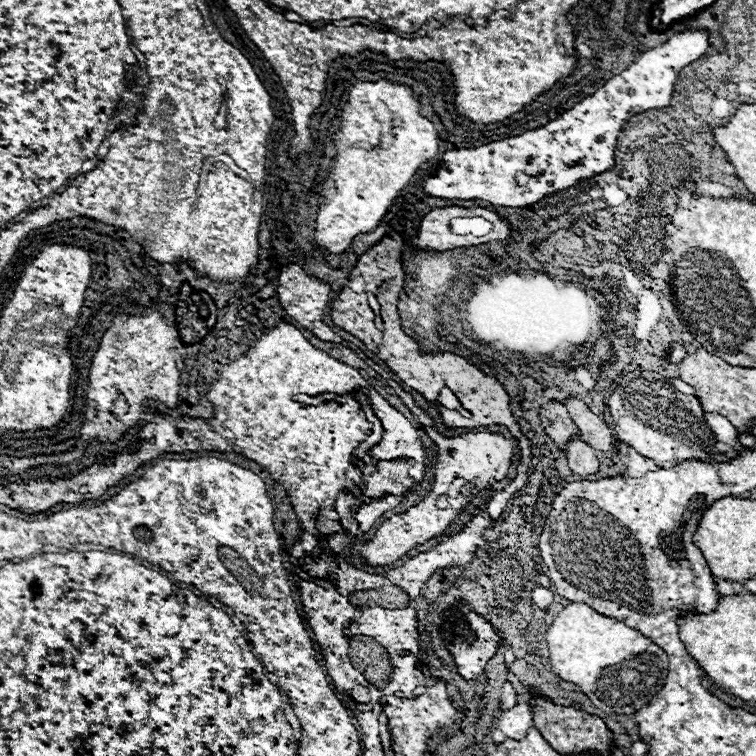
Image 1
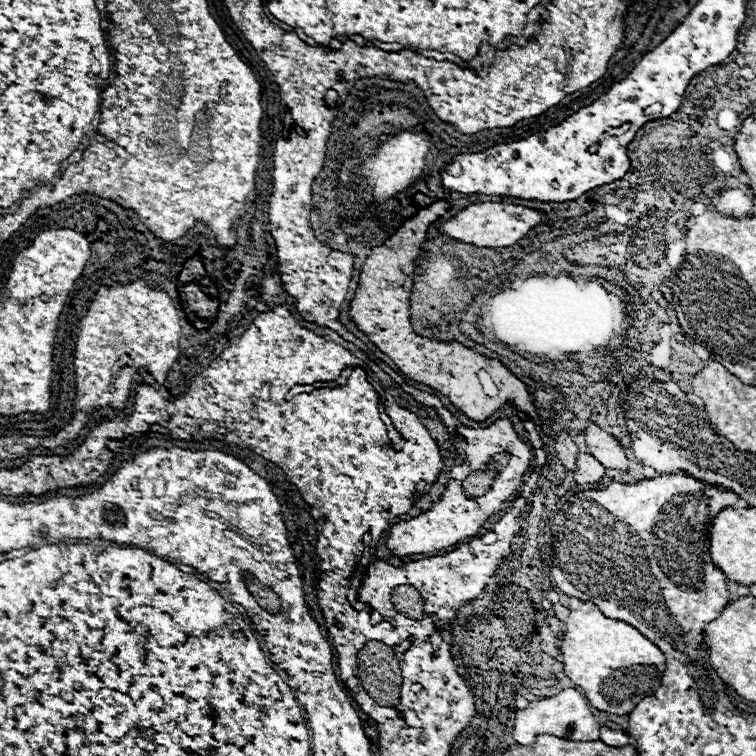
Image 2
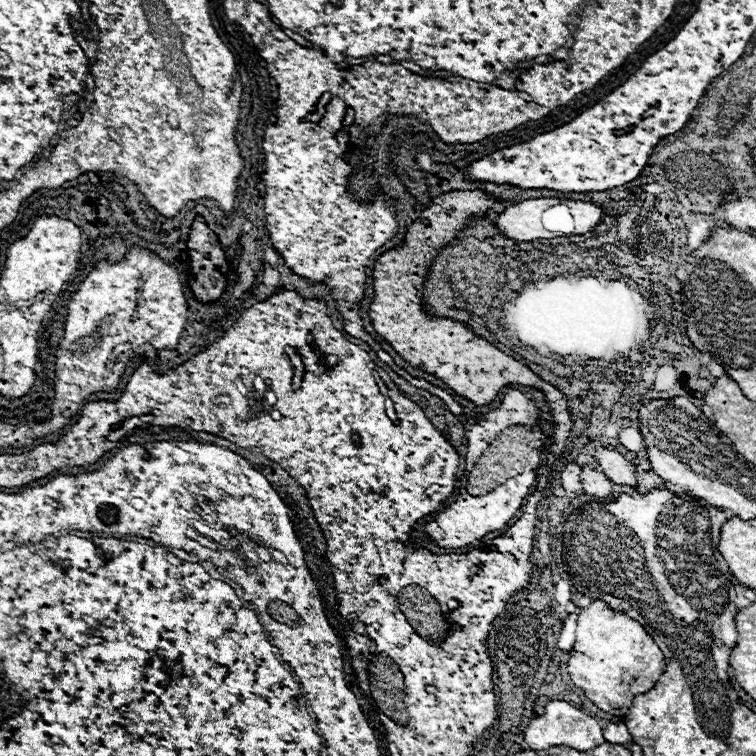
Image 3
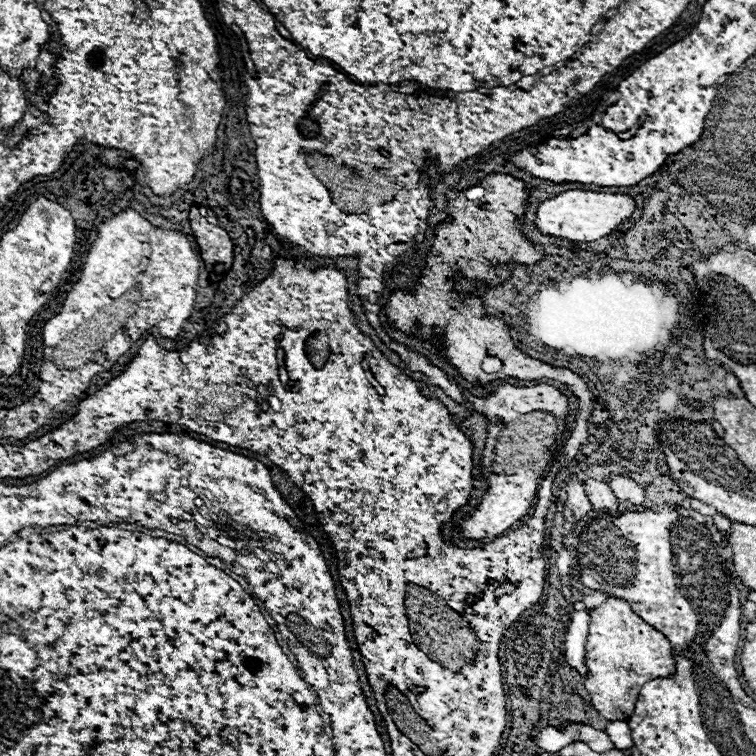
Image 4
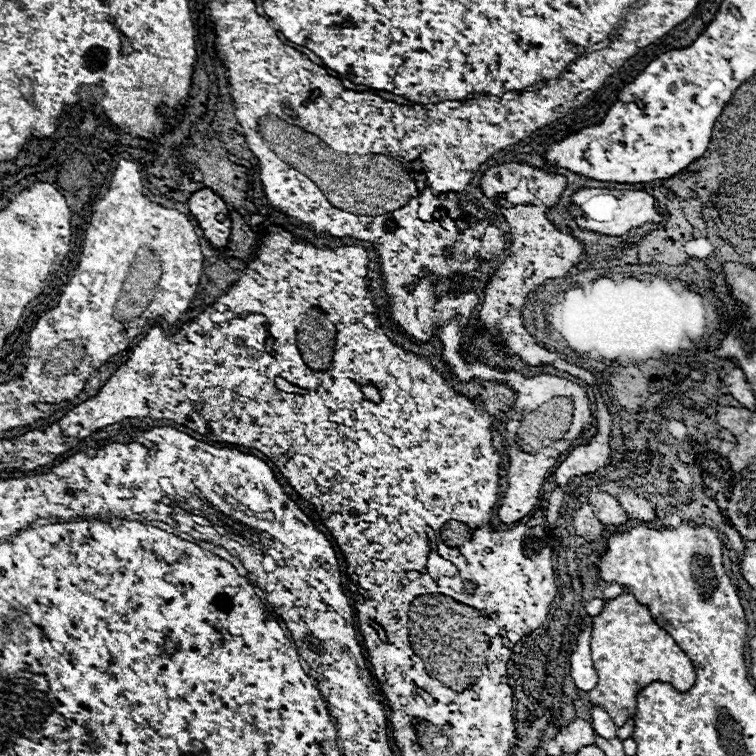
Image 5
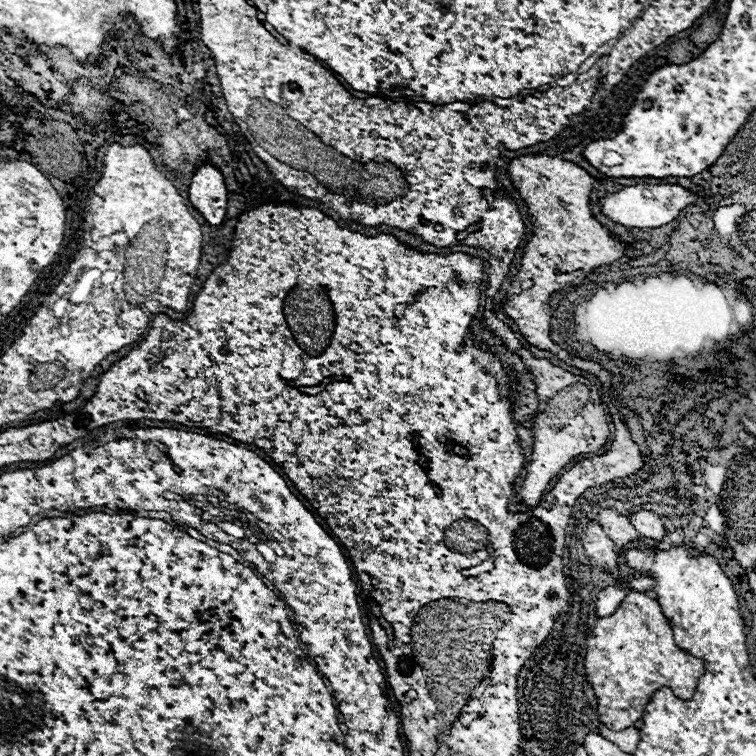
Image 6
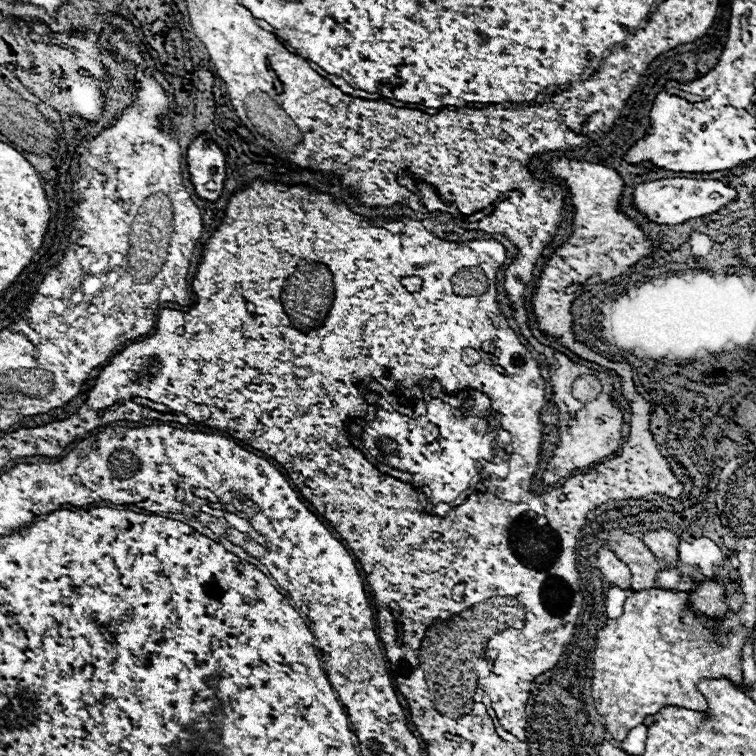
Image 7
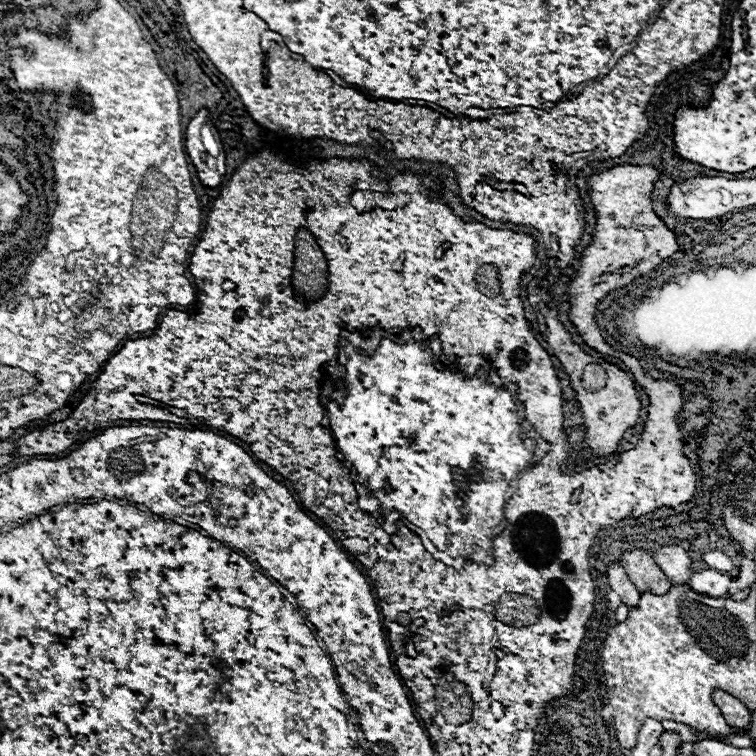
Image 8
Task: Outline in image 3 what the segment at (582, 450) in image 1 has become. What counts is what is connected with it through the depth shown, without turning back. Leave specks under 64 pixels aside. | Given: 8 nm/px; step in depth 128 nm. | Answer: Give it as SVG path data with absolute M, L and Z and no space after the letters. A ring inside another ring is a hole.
M584 468L580 474L580 480L582 480L582 488L588 496L594 496L594 498L612 496L612 482L602 472L592 470L592 468Z

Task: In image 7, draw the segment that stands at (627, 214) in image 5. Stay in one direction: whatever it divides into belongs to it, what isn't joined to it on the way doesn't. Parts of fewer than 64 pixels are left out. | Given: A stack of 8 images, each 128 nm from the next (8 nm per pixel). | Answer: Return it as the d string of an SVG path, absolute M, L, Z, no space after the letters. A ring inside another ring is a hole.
M666 178L654 180L636 186L634 190L634 208L640 210L648 220L658 224L682 224L692 218L700 218L736 200L736 190L720 180L702 180L702 178Z

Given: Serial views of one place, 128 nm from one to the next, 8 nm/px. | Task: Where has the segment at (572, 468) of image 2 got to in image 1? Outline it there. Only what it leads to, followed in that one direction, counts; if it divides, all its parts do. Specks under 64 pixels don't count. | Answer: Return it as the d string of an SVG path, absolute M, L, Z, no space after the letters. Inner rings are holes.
M548 402L540 408L540 420L542 420L546 434L558 444L562 452L566 452L570 438L578 436L578 428L570 420L568 410L558 402Z

